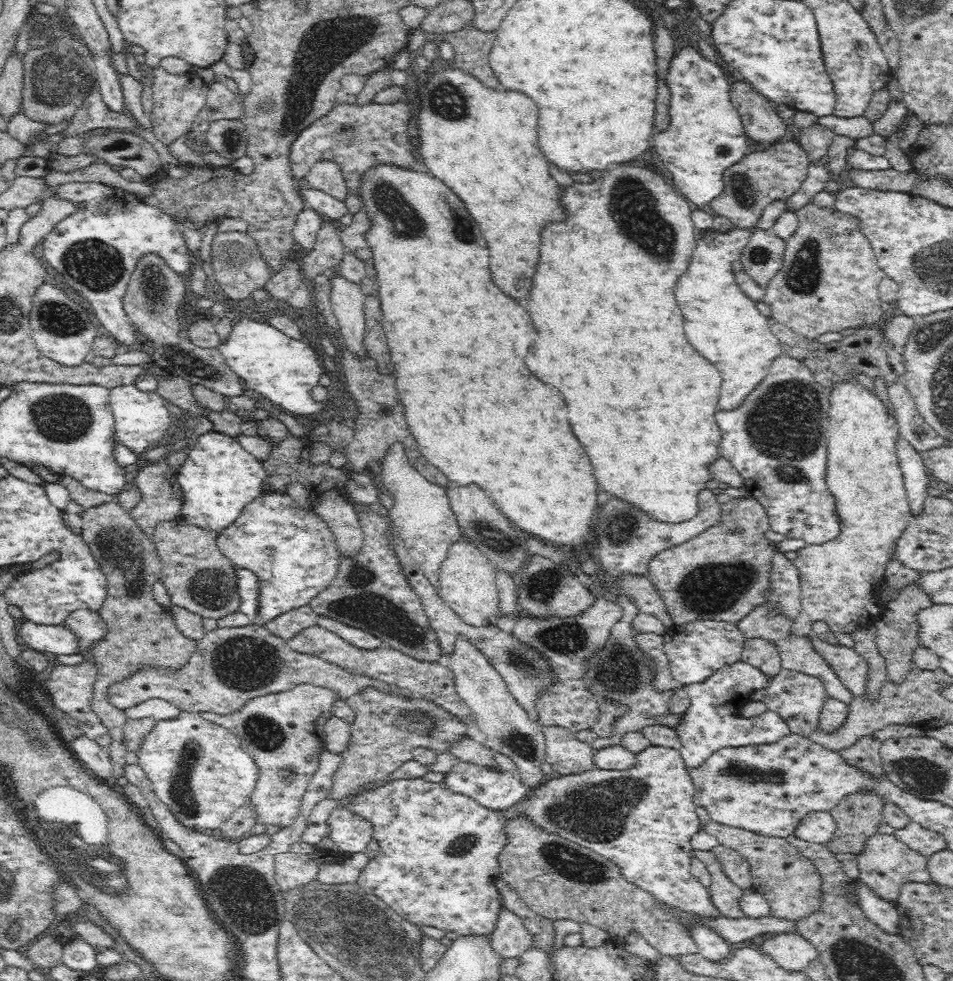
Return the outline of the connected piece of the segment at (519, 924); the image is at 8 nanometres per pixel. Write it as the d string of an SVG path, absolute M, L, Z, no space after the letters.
M505 907L498 912L494 932L487 938L490 948L504 959L518 958L533 946L532 933L524 926L522 919Z

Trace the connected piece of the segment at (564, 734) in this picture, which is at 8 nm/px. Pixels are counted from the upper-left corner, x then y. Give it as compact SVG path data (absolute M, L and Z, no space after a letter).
M542 726L544 733L545 762L552 765L553 772L573 775L597 769L594 763L596 750L581 742L576 734L562 726Z

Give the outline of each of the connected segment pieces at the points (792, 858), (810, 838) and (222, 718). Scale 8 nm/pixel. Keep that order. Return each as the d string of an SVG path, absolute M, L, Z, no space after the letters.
M707 822L704 831L715 836L720 845L733 848L750 865L752 887L770 906L770 914L786 920L799 920L821 906L822 877L813 862L802 855L785 838L762 836L751 830Z
M814 811L807 813L798 823L794 834L806 842L826 844L834 838L836 832L836 821L830 812Z
M303 683L292 687L291 690L250 698L242 708L232 714L199 713L206 720L231 730L240 739L240 746L258 767L259 775L254 789L246 798L246 803L254 804L254 810L258 814L256 822L287 827L298 816L301 810L301 800L309 787L310 779L319 770L319 754L324 750L323 738L320 736L322 724L328 716L331 716L331 708L337 700L346 701L328 687Z

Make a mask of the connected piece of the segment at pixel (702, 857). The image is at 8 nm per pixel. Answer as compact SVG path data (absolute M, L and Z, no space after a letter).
M693 848L691 855L697 857L706 866L706 870L710 875L707 888L715 908L719 910L722 916L744 918L744 911L739 904L742 899L743 888L740 888L726 877L726 873L720 867L718 858L714 857L714 852Z

